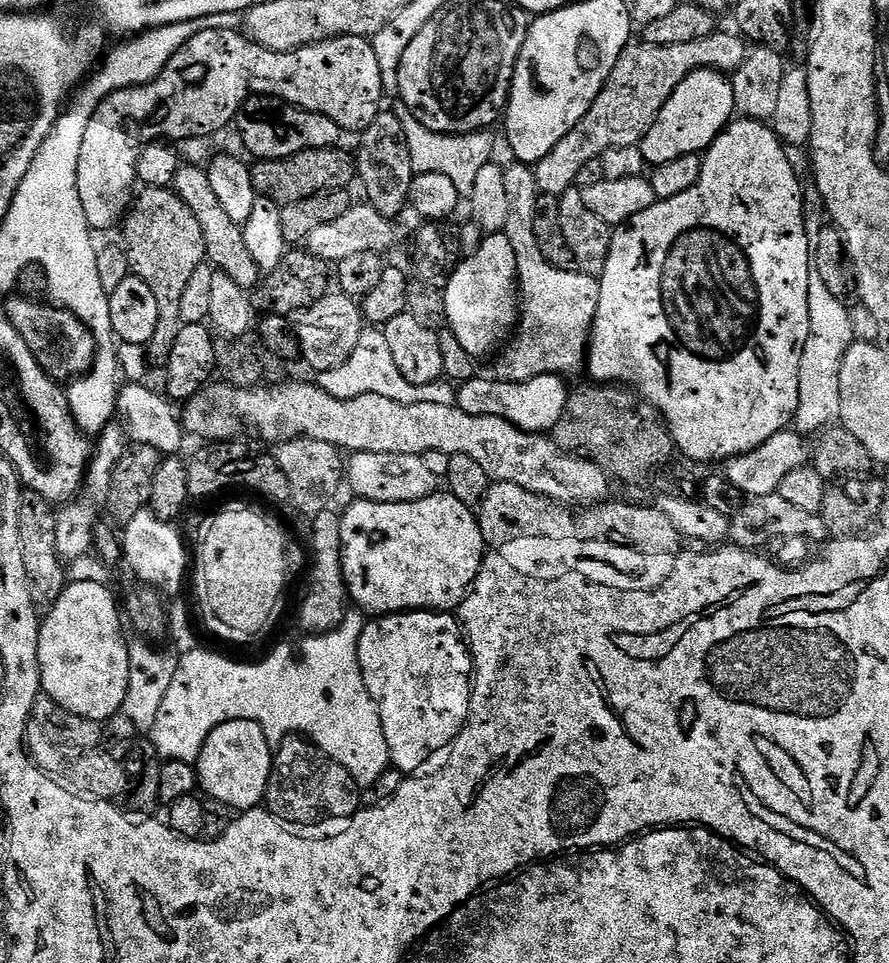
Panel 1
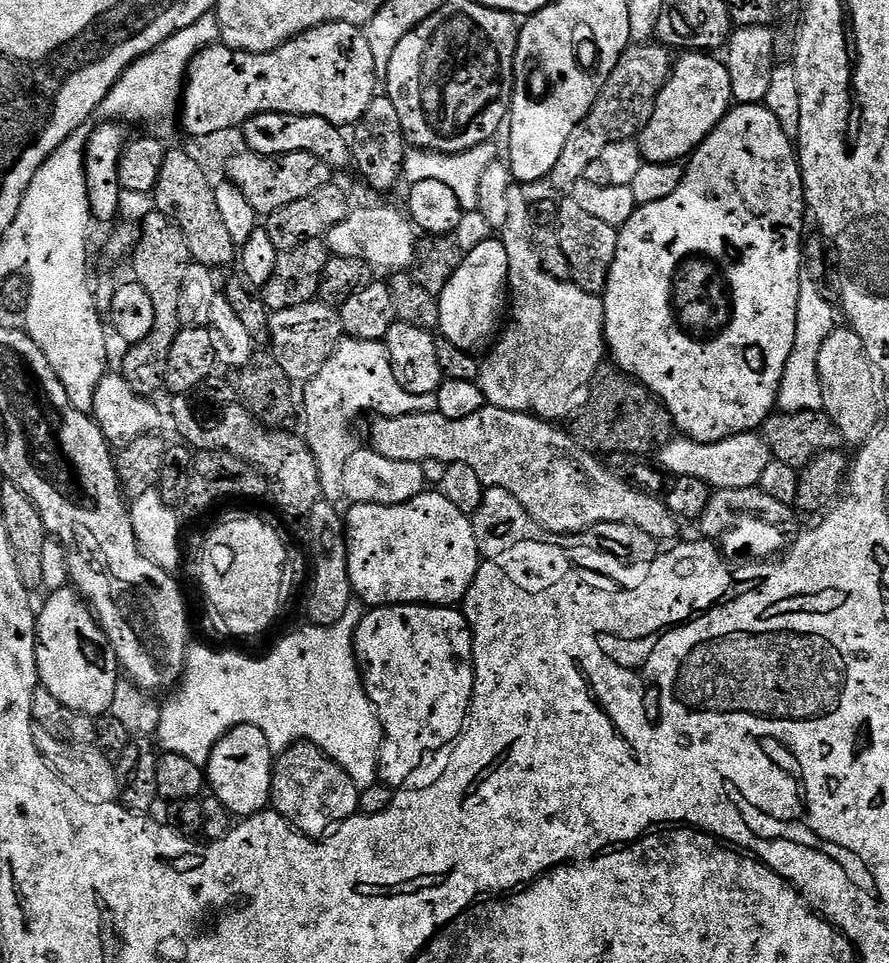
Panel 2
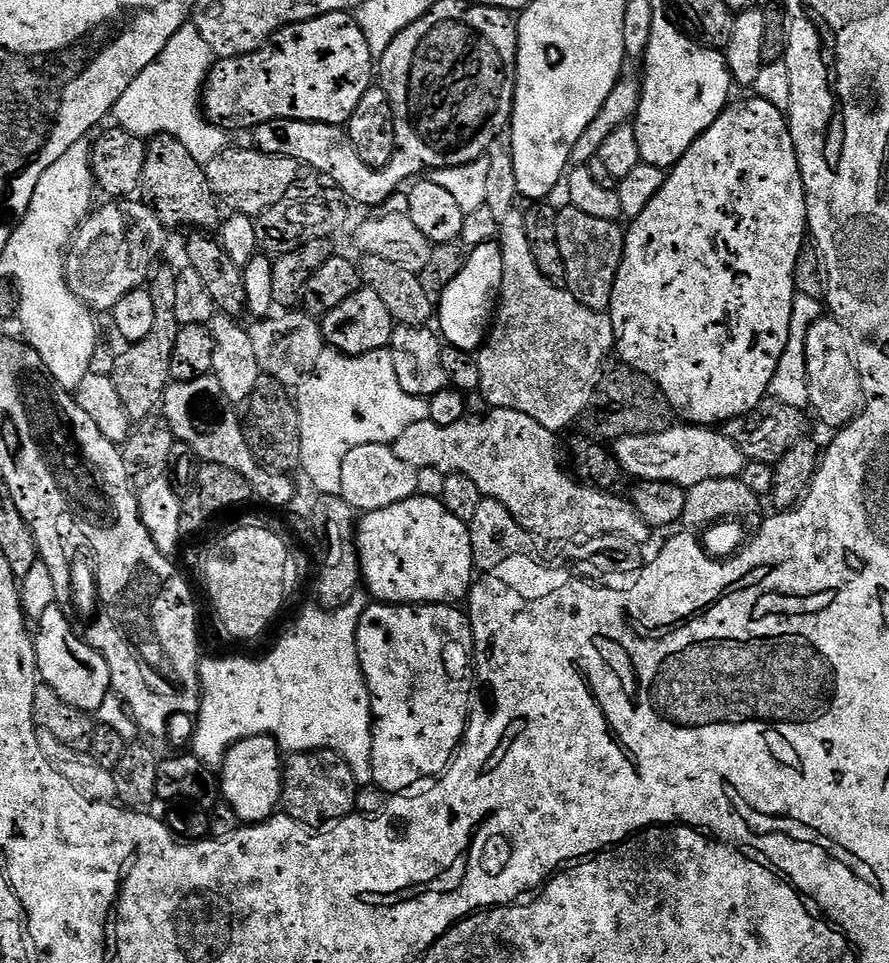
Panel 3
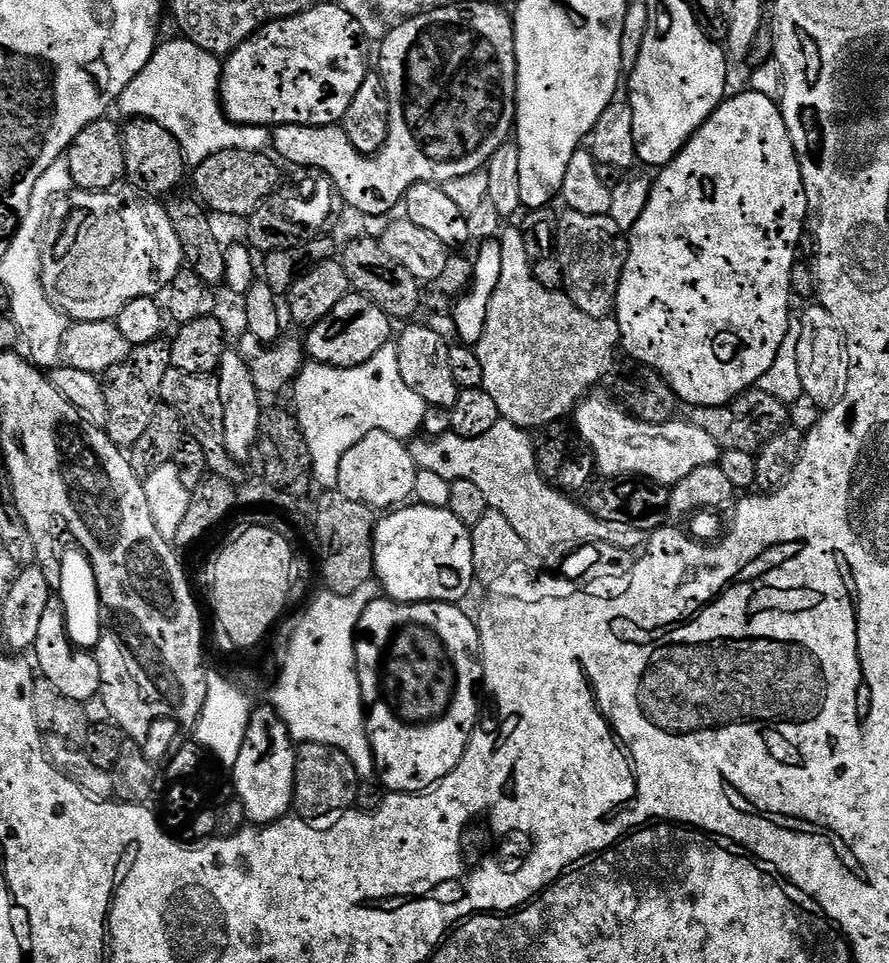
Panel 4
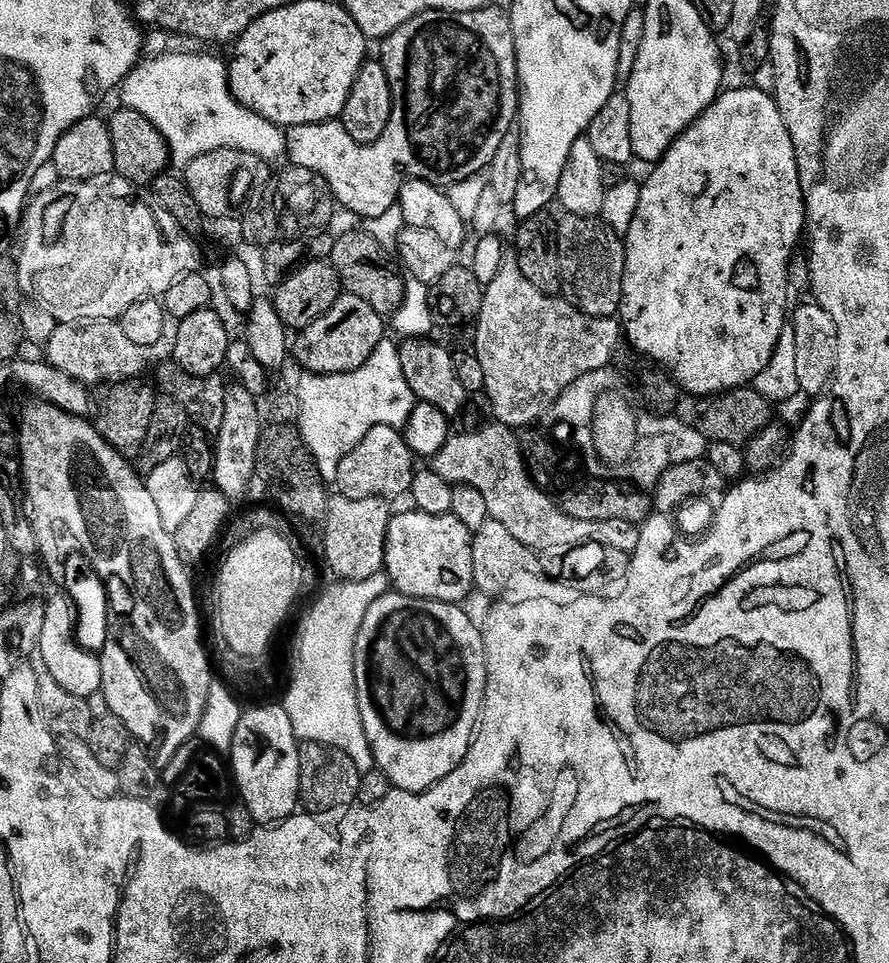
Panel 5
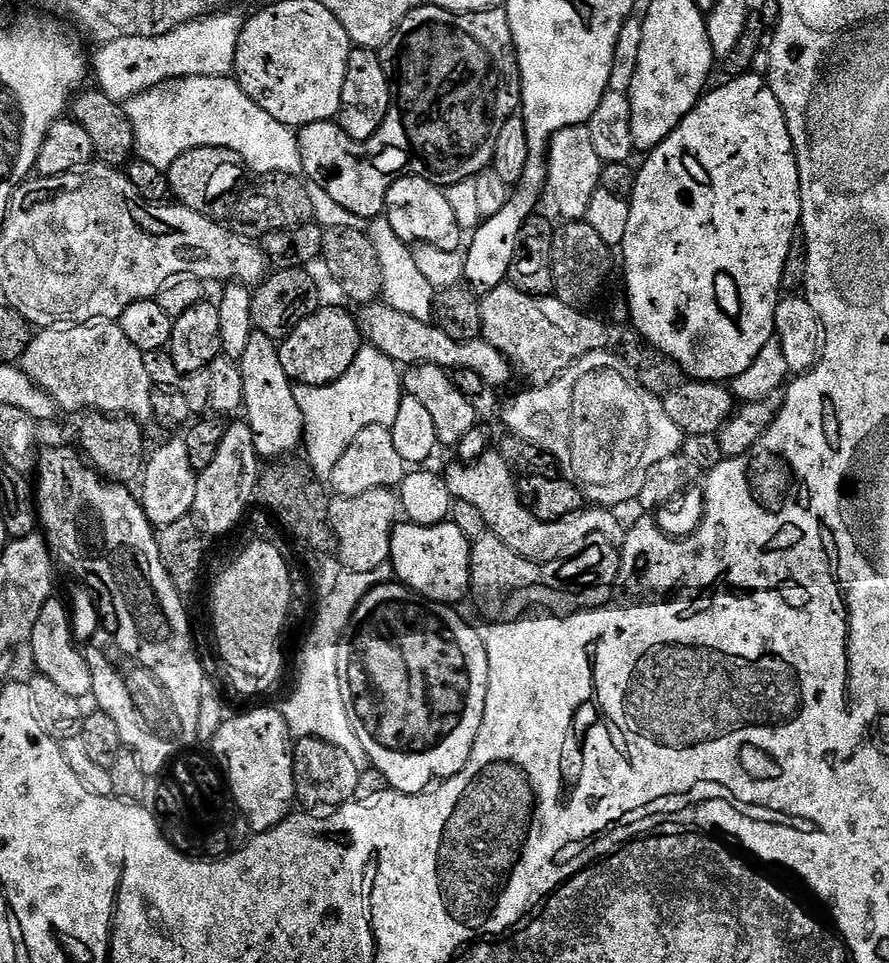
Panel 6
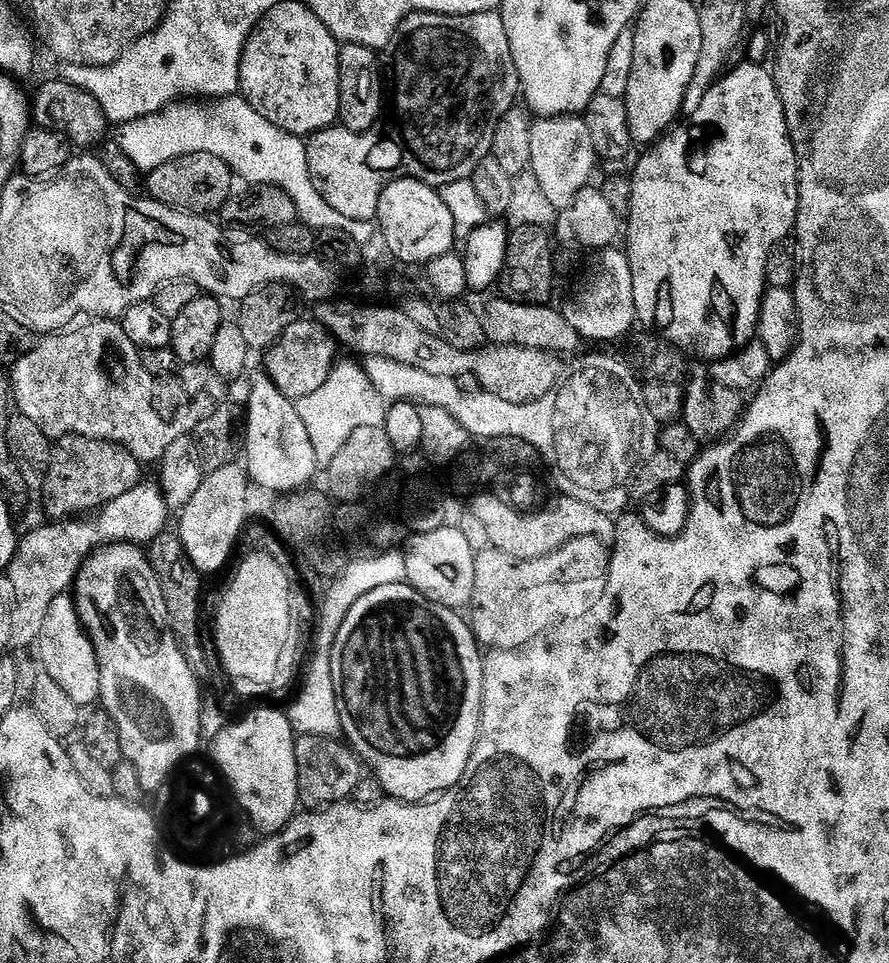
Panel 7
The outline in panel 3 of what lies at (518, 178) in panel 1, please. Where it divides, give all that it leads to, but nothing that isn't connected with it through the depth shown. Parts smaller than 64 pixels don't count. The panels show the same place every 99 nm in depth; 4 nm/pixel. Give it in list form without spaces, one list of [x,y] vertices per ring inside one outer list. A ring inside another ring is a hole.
[[[514,210],[510,214],[506,214],[504,220],[499,221],[499,242],[500,252],[498,252],[498,259],[502,262],[502,282],[500,283],[500,291],[498,293],[498,307],[494,313],[494,323],[491,325],[490,331],[484,341],[484,347],[480,349],[476,358],[478,371],[482,373],[479,395],[481,397],[485,396],[492,408],[518,410],[522,414],[534,418],[534,422],[542,422],[542,426],[546,426],[546,430],[560,434],[563,433],[563,428],[570,427],[576,419],[579,421],[585,415],[588,405],[592,403],[592,395],[596,393],[596,386],[601,371],[606,364],[604,359],[611,352],[613,355],[616,348],[612,317],[602,312],[595,312],[590,306],[582,306],[582,302],[578,302],[578,298],[574,298],[574,294],[568,291],[567,287],[553,284],[552,281],[545,278],[542,270],[538,270],[538,262],[534,262],[534,253],[530,250],[530,238],[526,238],[526,222],[524,221],[523,211]]]

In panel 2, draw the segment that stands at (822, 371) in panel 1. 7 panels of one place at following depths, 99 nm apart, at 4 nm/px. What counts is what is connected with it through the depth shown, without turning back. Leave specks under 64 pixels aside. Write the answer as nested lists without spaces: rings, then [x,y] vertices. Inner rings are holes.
[[[804,278],[800,281],[794,350],[790,350],[790,358],[786,362],[786,370],[780,383],[780,393],[776,399],[781,413],[818,411],[824,407],[822,386],[818,378],[818,354],[822,354],[822,344],[838,327],[838,320],[836,320],[837,309],[833,301],[822,298],[820,289],[821,285],[811,278]]]

